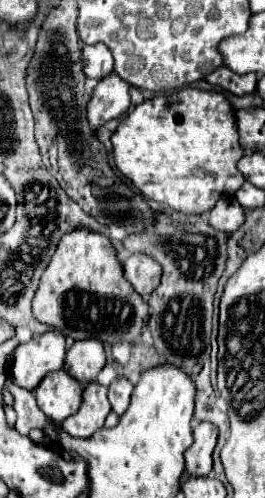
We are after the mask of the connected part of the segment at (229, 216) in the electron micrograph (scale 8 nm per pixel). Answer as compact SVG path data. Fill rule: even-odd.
M219 200L219 204L209 212L209 224L221 232L235 232L243 220L245 214L237 200Z

